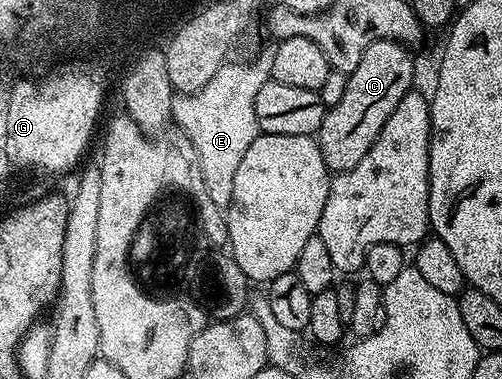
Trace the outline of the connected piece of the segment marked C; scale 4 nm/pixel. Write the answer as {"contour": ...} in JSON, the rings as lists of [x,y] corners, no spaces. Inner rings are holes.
{"contour":[[[391,38],[377,40],[361,53],[359,64],[347,75],[347,88],[339,104],[326,109],[323,124],[315,135],[330,171],[355,168],[355,164],[371,152],[371,144],[375,144],[379,132],[383,132],[383,124],[387,124],[399,100],[414,89],[413,58],[409,54],[412,54],[410,47]]]}

